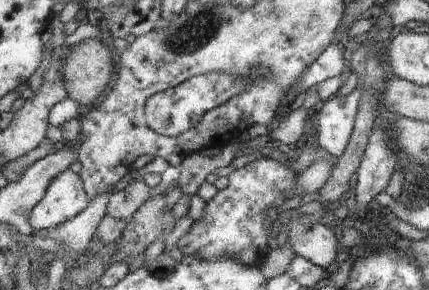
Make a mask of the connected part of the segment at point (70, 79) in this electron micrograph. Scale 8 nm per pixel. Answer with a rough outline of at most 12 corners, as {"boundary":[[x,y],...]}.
{"boundary":[[85,40],[63,73],[69,99],[93,107],[113,80],[113,52]]}

